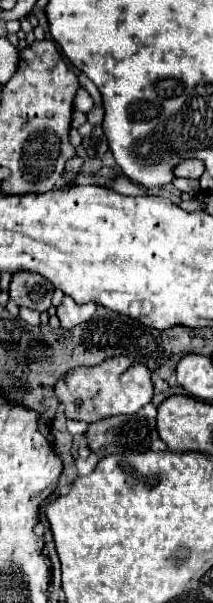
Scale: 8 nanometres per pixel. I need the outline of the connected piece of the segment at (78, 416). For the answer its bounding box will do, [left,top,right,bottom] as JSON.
[57,356,153,424]

